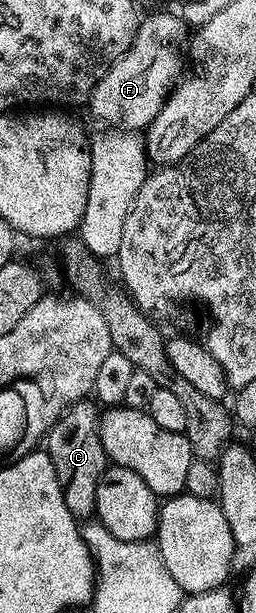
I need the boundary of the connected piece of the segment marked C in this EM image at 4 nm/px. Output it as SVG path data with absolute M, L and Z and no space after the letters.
M91 400L73 402L66 412L47 431L45 449L53 460L53 472L57 472L57 484L65 496L65 508L76 520L87 520L95 513L97 484L109 459L99 440L100 411L95 411L96 403Z

